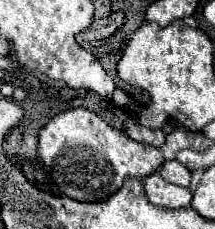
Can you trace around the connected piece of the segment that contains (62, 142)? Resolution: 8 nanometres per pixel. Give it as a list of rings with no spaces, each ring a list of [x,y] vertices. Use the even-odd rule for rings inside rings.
[[[77,107],[55,115],[39,131],[39,161],[45,165],[57,189],[75,201],[105,201],[121,189],[127,177],[147,177],[163,165],[163,153],[137,143],[125,131],[111,127],[89,109]]]

